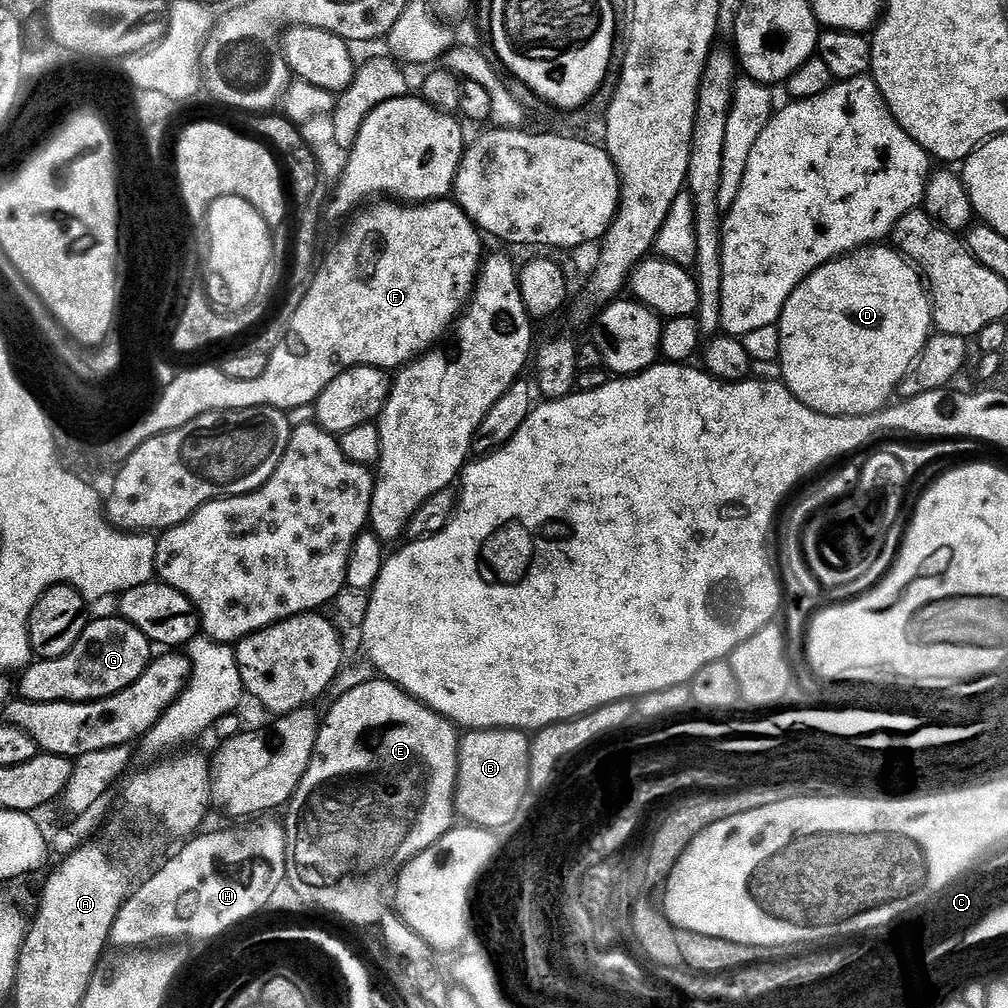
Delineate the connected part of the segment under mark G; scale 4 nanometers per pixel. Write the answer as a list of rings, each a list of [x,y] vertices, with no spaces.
[[[119,615],[92,620],[64,656],[53,660],[37,659],[19,673],[19,695],[35,704],[88,704],[91,700],[110,698],[142,678],[150,663],[148,648],[150,641],[146,634]]]

